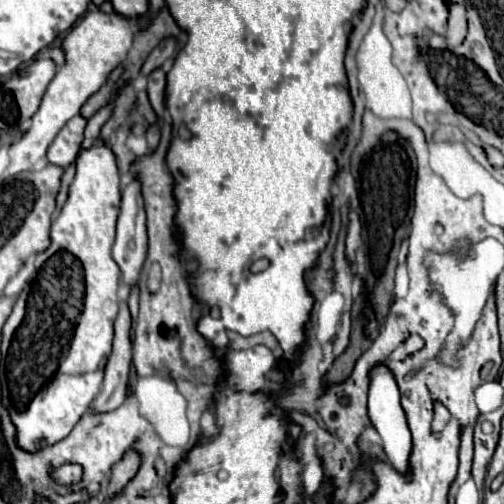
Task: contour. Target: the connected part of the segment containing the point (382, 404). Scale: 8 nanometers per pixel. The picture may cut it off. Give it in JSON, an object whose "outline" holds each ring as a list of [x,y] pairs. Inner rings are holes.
{"outline":[[[376,363],[370,373],[370,385],[368,385],[368,417],[372,427],[378,431],[382,445],[384,445],[384,453],[388,463],[398,471],[398,473],[408,473],[410,469],[410,451],[412,451],[412,435],[406,423],[406,413],[400,405],[400,391],[394,379],[394,373],[388,369],[386,363]]]}

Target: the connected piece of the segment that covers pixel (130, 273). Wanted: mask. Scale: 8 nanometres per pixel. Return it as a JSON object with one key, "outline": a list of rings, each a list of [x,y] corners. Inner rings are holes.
{"outline":[[[132,179],[128,187],[122,191],[122,207],[116,229],[116,243],[112,249],[112,257],[122,269],[122,283],[132,287],[138,281],[142,263],[148,251],[148,235],[146,235],[146,211],[142,185],[138,179]]]}

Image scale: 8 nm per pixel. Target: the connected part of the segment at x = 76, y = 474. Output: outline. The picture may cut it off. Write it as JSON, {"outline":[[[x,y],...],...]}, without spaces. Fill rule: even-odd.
{"outline":[[[64,463],[50,471],[56,487],[74,487],[82,481],[82,467],[78,463]]]}

